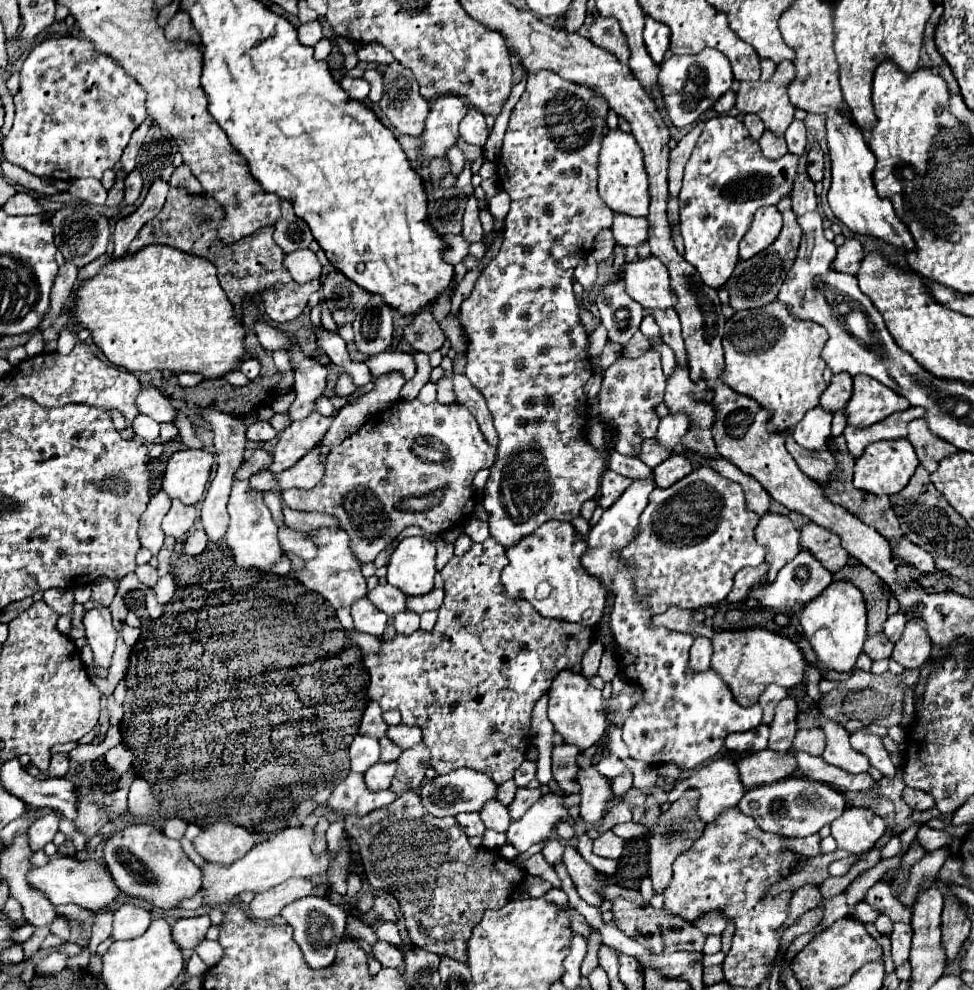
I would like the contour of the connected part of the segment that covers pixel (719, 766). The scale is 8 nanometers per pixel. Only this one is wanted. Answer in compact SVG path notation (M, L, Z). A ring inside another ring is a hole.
M719 758L707 766L701 766L677 786L681 784L693 786L701 792L697 810L703 822L713 822L723 810L737 806L737 802L745 794L745 788L739 778L739 770L735 762L727 758Z

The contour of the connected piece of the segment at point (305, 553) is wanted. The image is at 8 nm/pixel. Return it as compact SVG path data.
M281 526L279 542L285 552L291 552L303 560L309 560L315 554L315 546L313 546L313 542L309 542L309 538L305 538L305 532L295 532L287 526Z

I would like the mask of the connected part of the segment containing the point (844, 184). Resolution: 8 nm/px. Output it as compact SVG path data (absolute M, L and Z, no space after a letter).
M827 114L827 142L831 152L831 190L829 190L829 206L833 214L853 232L853 234L865 234L877 240L883 240L885 244L891 244L893 248L901 252L915 250L915 240L909 232L909 228L897 218L893 204L887 198L881 198L873 186L871 172L875 168L875 156L869 150L869 146L863 140L863 132L841 114Z

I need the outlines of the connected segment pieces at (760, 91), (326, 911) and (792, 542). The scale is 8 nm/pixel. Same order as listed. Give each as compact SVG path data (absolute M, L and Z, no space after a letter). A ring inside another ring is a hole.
M781 62L769 82L741 82L735 106L743 114L757 114L767 130L783 136L795 118L795 106L787 96L787 86L793 80L793 62Z
M305 896L305 898L299 898L299 900L291 902L289 906L285 906L281 910L281 916L285 918L285 922L289 926L293 926L297 944L305 956L305 962L311 968L319 970L319 968L327 968L333 964L335 950L337 950L337 944L345 932L345 922L347 922L347 914L339 906L333 906L327 898Z
M765 514L761 516L757 528L755 528L755 540L765 546L765 562L769 564L769 576L767 582L773 582L773 578L779 574L779 570L791 562L801 546L799 546L799 530L789 520L789 516L783 514Z

